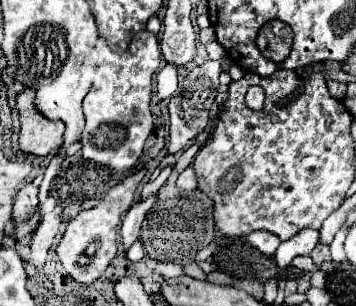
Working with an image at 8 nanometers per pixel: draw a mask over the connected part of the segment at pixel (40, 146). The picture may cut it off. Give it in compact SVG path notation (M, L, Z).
M26 88L16 98L20 114L20 150L26 154L48 156L64 142L64 122L48 120L34 108L34 90Z

